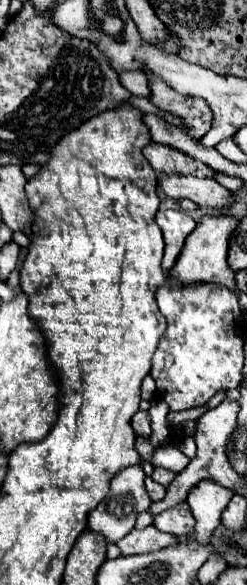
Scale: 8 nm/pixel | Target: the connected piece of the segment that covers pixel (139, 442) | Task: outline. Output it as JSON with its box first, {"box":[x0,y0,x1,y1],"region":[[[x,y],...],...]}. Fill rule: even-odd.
{"box":[135,436,155,462],"region":[[[137,436],[137,438],[135,438],[135,450],[139,452],[139,456],[141,456],[143,460],[151,462],[151,456],[153,456],[153,452],[155,452],[155,446],[151,444],[149,436]]]}

